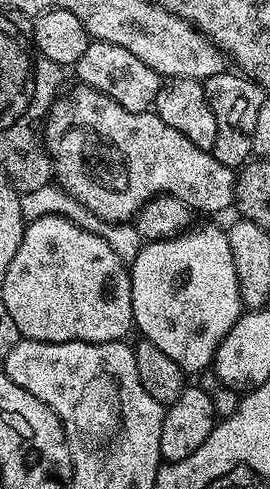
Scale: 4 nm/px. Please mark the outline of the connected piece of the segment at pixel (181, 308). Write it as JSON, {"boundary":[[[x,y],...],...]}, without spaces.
{"boundary":[[[204,224],[179,236],[145,243],[131,261],[130,275],[135,331],[174,358],[185,374],[209,367],[215,361],[216,347],[242,315],[227,231]]]}

